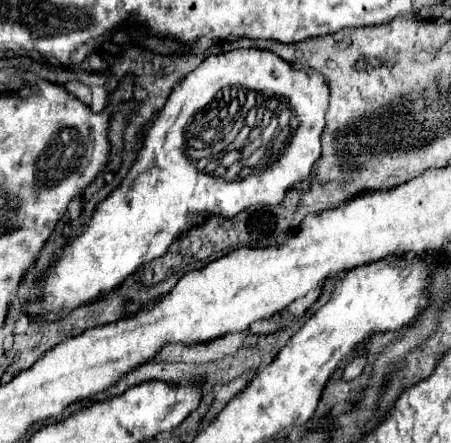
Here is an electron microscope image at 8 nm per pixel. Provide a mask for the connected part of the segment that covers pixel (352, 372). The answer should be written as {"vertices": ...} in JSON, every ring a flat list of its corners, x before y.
{"vertices":[[361,352,347,368,345,368,345,372,343,372,343,378,345,380,353,380,353,378,357,378,361,372,363,372,363,366,365,366,365,354]]}

